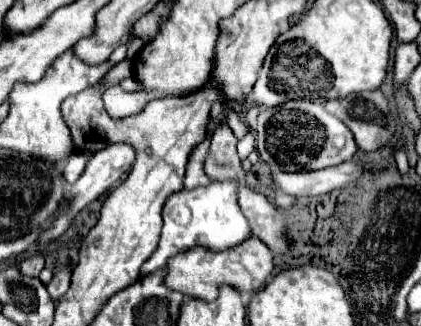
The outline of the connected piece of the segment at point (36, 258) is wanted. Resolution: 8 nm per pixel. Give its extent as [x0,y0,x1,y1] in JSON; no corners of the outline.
[21,252,45,276]

